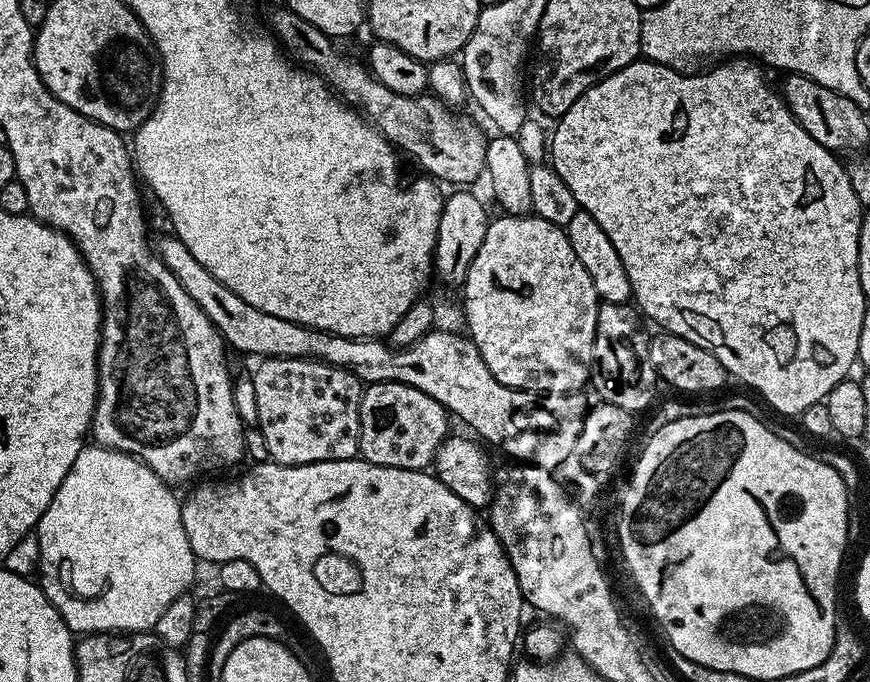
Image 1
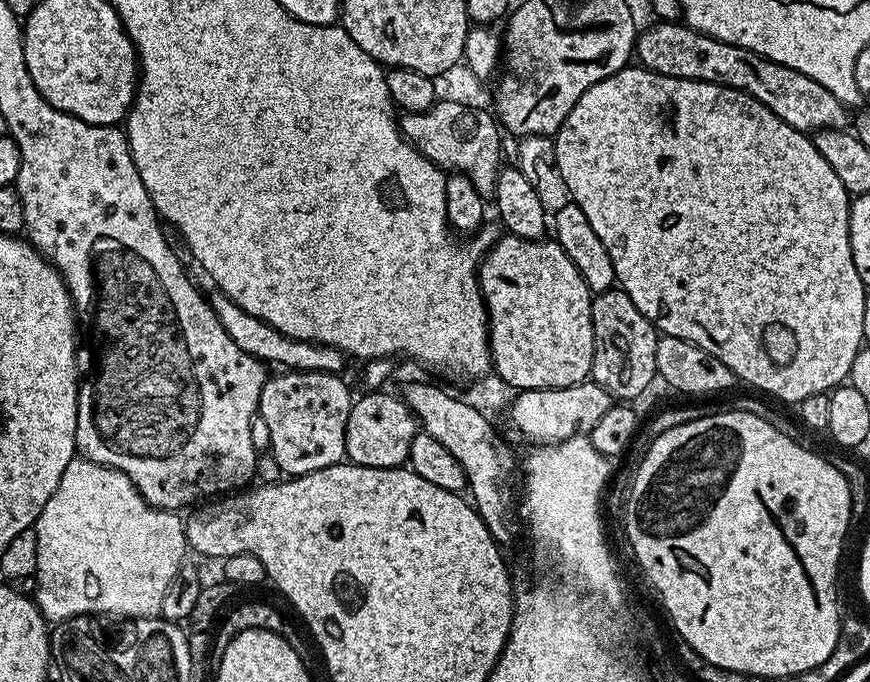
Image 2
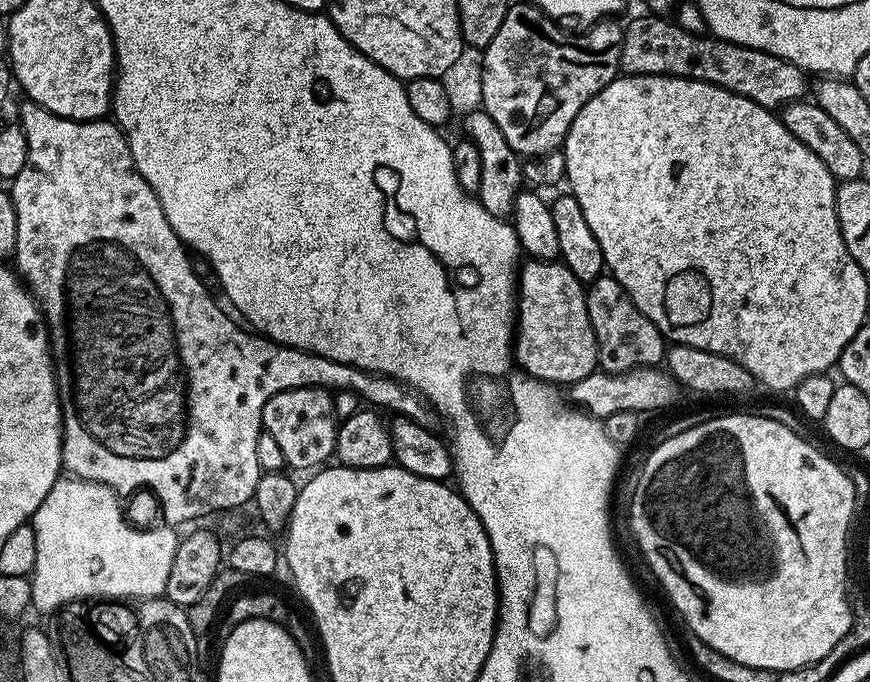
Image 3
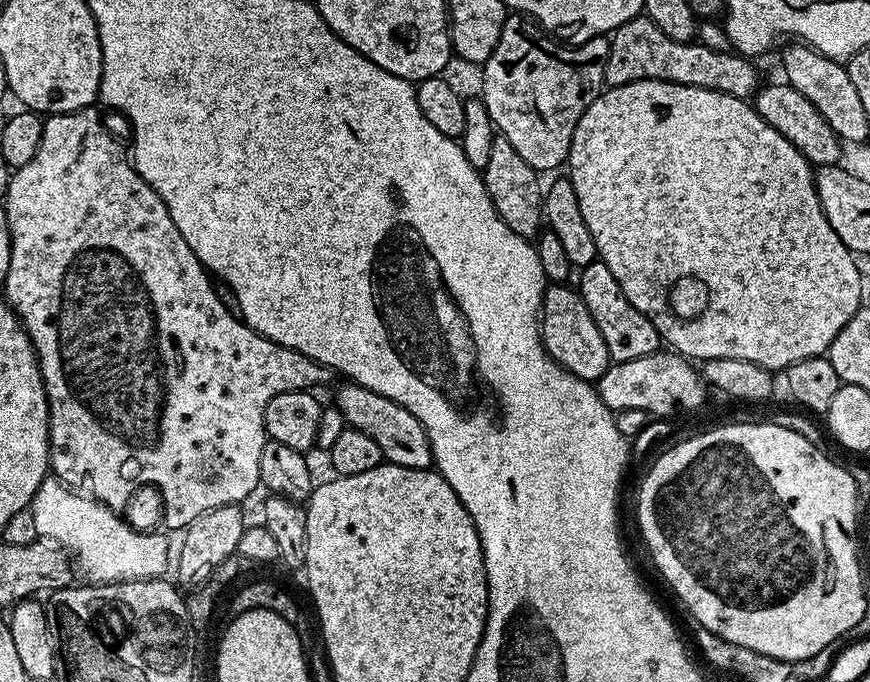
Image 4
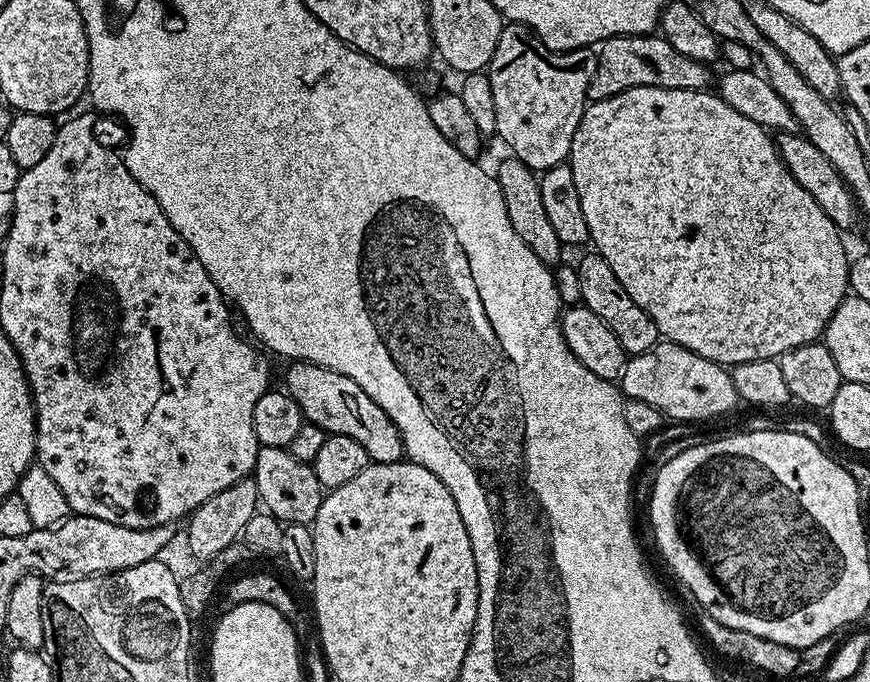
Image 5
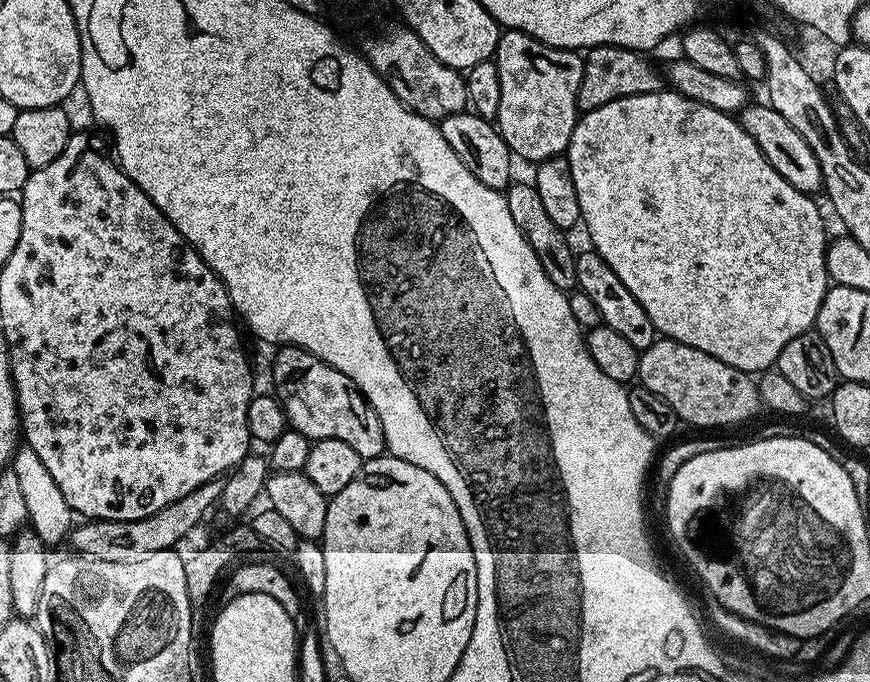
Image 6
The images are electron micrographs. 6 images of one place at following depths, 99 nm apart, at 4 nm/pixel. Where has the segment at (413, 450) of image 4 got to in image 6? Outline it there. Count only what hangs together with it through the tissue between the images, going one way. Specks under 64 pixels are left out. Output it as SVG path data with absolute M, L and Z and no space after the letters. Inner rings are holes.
M284 346L272 360L272 384L274 395L284 410L284 419L290 425L291 431L300 432L310 441L325 440L326 438L338 438L338 442L346 442L358 450L361 461L373 460L376 456L385 455L384 431L380 425L380 419L374 409L369 408L368 401L356 390L356 385L342 370L322 362L313 352L307 352L305 348L293 348Z

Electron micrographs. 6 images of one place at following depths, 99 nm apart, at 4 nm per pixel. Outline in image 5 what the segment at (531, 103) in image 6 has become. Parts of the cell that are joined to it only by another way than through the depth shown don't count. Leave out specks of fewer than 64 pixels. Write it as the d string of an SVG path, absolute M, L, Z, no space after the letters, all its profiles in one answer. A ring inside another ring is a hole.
M505 23L502 34L498 38L498 46L494 50L494 58L488 63L486 69L490 78L490 87L494 90L494 111L498 113L498 126L496 127L496 136L504 139L504 144L509 148L511 155L522 161L526 167L532 169L533 172L541 174L548 168L558 166L565 163L571 157L572 143L574 142L574 134L578 130L578 126L582 122L582 114L586 105L589 103L588 83L590 78L594 78L594 70L596 69L596 52L591 47L575 48L572 52L551 52L545 44L539 40L530 29L525 28L522 24Z

